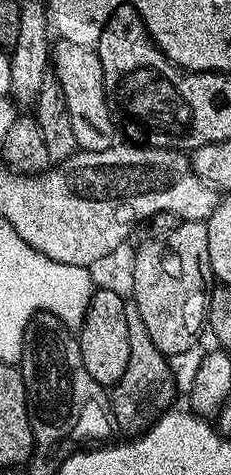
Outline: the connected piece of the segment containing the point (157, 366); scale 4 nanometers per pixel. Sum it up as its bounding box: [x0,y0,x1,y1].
[109,310,175,434]

